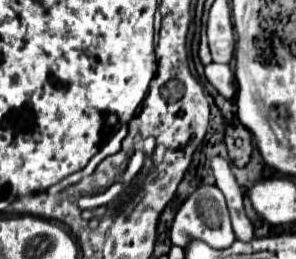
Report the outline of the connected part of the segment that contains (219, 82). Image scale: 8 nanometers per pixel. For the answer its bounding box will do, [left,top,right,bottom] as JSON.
[206,64,236,98]

